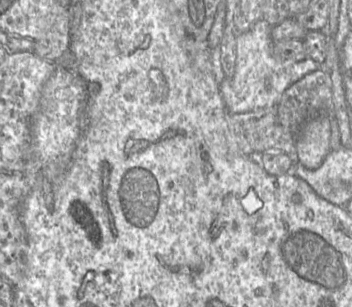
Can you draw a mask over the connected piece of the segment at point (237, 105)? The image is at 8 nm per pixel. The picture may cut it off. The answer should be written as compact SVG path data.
M259 22L247 32L239 35L236 40L236 61L235 69L231 78L224 78L220 83L220 92L223 97L226 109L229 113L249 113L261 110L266 107L275 107L282 94L295 82L305 75L321 68L321 64L306 57L303 60L278 60L271 53L274 41L271 38L271 30L274 25L266 22Z

